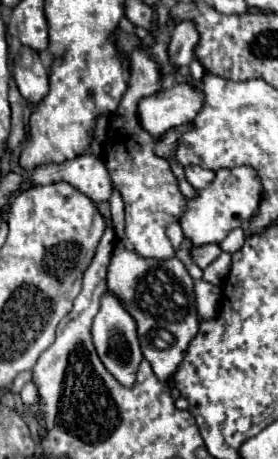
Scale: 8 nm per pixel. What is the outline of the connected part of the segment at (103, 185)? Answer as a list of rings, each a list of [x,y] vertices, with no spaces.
[[[82,154],[64,164],[48,164],[30,172],[34,184],[68,182],[92,202],[108,202],[112,196],[112,182],[104,162],[94,154]]]

